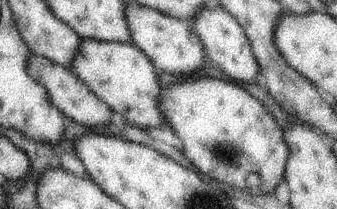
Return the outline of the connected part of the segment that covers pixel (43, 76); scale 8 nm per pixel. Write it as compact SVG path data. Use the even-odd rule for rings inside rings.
M31 52L29 62L27 62L27 74L45 86L49 100L62 112L66 119L79 122L85 128L95 128L95 126L107 126L111 118L111 108L105 104L98 96L89 90L87 84L82 83L78 76L71 72L70 68L59 66L47 58L41 58Z

